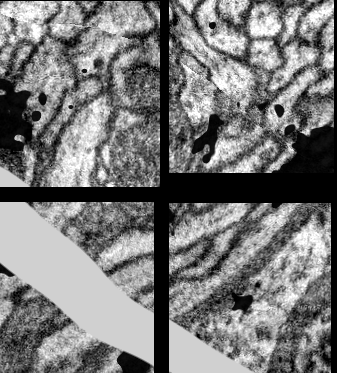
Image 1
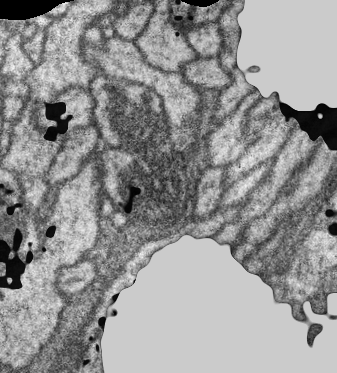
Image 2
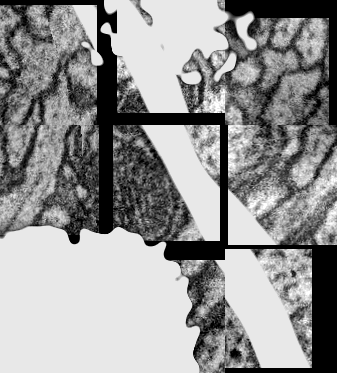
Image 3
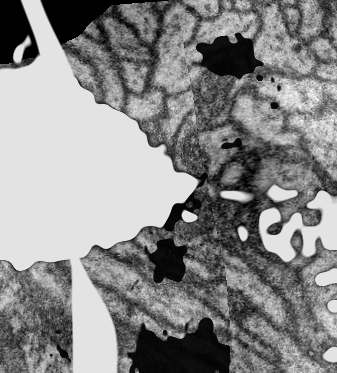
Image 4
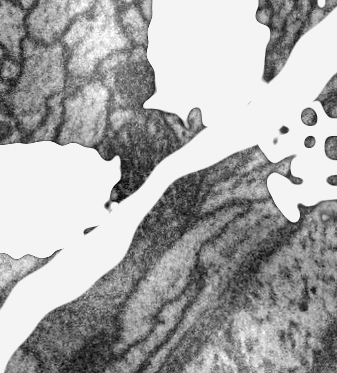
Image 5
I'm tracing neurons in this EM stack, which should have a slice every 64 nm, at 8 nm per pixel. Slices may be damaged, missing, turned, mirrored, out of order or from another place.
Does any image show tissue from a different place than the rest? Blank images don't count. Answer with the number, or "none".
none

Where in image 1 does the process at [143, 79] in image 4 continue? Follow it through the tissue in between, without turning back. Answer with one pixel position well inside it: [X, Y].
[263, 22]

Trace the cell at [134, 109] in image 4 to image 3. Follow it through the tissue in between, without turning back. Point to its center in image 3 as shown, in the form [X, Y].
[245, 73]

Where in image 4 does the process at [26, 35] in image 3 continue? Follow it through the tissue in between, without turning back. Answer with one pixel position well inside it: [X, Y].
[328, 137]

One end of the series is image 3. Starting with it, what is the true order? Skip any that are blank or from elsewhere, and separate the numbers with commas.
3, 5, 1, 2, 4

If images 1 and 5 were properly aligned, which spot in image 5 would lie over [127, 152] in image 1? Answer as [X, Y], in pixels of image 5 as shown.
[123, 147]

